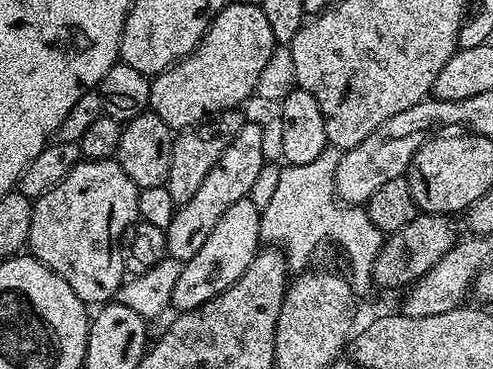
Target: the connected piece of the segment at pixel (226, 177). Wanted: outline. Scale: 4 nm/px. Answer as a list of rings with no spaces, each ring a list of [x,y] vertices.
[[[246,122],[242,130],[238,130],[236,137],[228,143],[214,170],[206,174],[206,179],[202,181],[202,186],[198,186],[194,198],[177,207],[174,218],[166,229],[168,256],[181,262],[194,258],[194,254],[198,254],[199,248],[205,244],[210,230],[218,226],[218,218],[222,218],[222,214],[226,214],[226,210],[230,210],[234,202],[251,197],[252,187],[258,179],[258,170],[262,170],[265,163],[264,132],[258,125]]]

